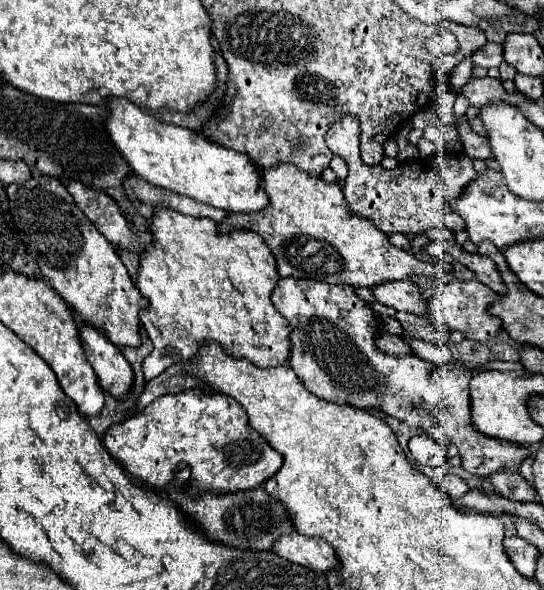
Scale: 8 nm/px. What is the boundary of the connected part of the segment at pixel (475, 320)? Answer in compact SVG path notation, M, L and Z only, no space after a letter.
M453 280L451 286L447 286L443 292L435 294L429 300L429 320L439 328L445 326L449 330L459 330L465 334L465 338L485 342L495 338L501 330L501 320L489 314L489 306L493 304L493 300L497 300L497 294L479 280L471 280L471 282Z

